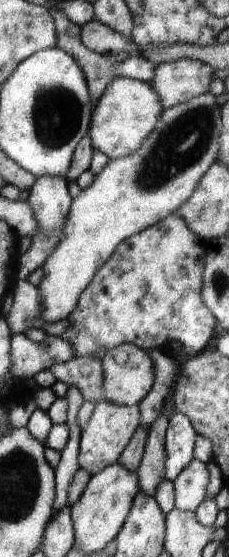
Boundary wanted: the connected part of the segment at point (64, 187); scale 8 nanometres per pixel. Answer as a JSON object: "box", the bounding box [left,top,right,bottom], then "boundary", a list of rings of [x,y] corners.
{"box":[17,176,74,280],"boundary":[[[42,176],[32,189],[29,201],[40,217],[42,229],[40,235],[35,238],[32,249],[19,260],[19,268],[17,269],[17,279],[19,280],[28,280],[37,269],[46,268],[48,259],[55,253],[56,248],[62,241],[64,227],[74,204],[74,199],[69,193],[69,180],[63,177]]]}

